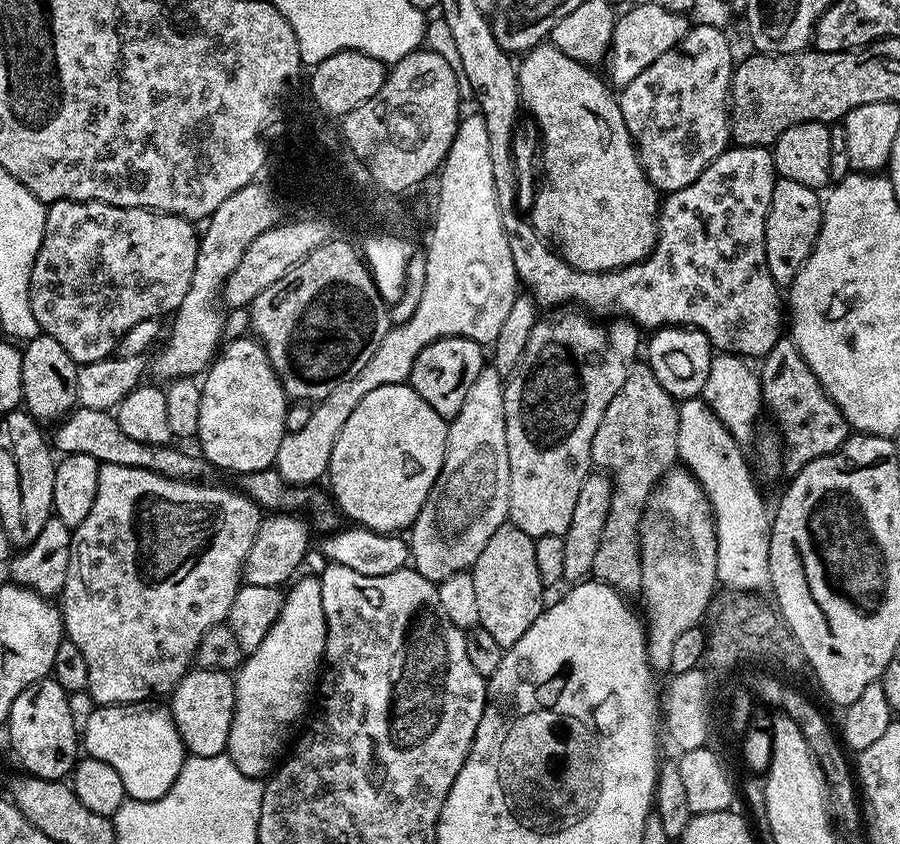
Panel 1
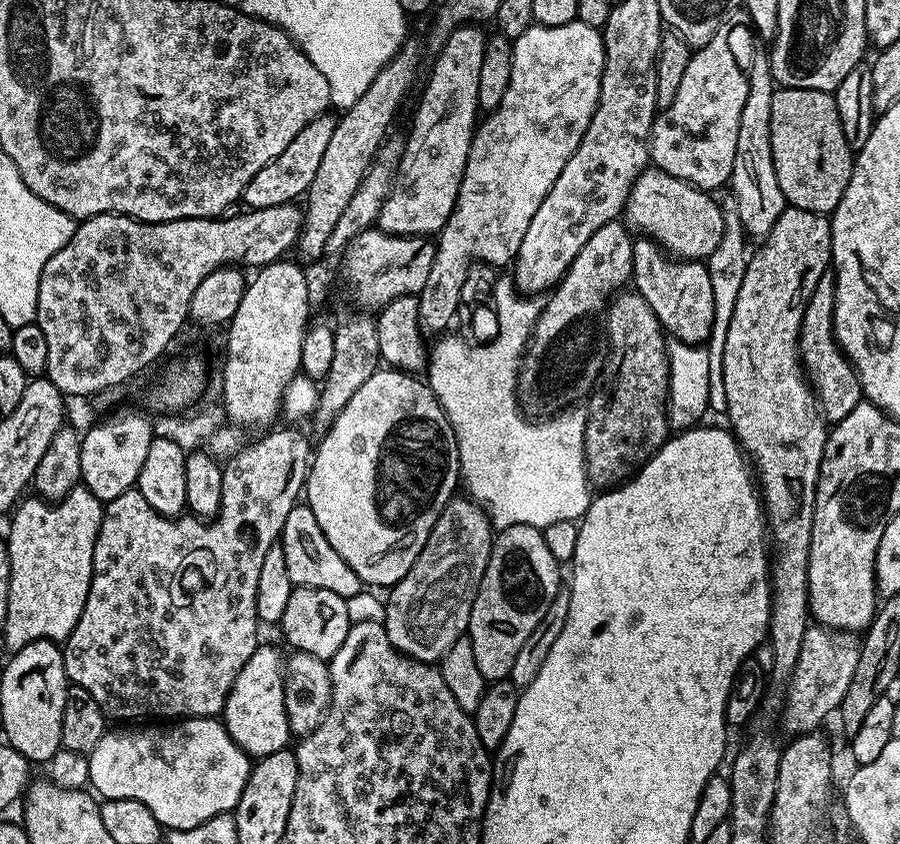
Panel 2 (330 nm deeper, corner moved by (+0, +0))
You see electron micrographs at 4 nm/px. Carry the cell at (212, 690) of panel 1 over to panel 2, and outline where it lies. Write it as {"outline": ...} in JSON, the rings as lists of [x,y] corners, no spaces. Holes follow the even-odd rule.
{"outline":[[[261,643],[250,654],[246,666],[238,670],[234,686],[224,703],[222,723],[234,742],[249,757],[259,758],[289,747],[290,733],[284,701],[285,657],[272,644]]]}

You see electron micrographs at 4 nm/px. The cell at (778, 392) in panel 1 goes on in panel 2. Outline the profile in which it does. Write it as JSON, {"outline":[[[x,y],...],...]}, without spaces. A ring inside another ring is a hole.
{"outline":[[[831,270],[824,272],[822,278],[818,278],[818,286],[814,286],[814,294],[810,294],[810,302],[806,302],[800,327],[800,362],[804,366],[808,384],[816,393],[820,414],[832,426],[842,422],[842,418],[846,418],[846,414],[850,414],[854,406],[861,404],[864,395],[856,367],[844,355],[834,334],[835,289],[835,272]]]}

